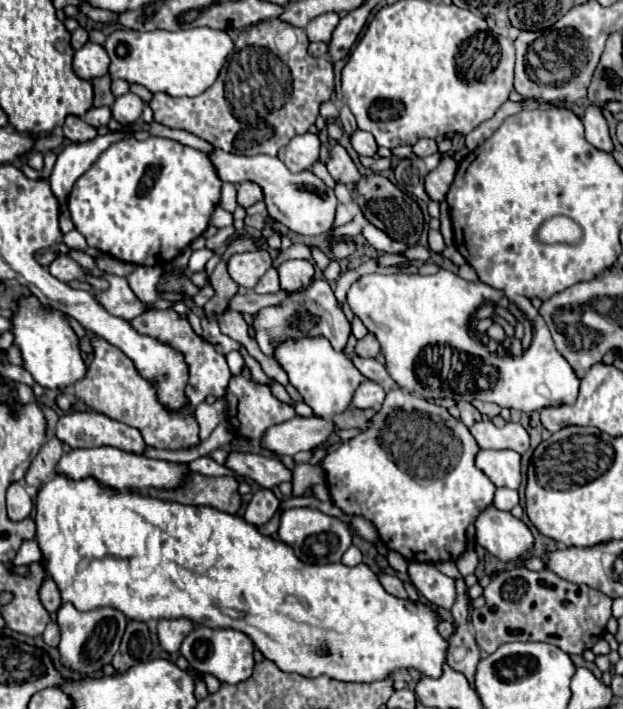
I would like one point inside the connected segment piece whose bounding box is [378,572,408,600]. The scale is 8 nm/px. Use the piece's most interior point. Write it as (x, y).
(392, 584)

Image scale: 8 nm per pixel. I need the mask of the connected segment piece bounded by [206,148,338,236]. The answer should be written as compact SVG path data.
M212 148L206 154L210 162L214 164L214 170L218 172L218 178L222 182L240 184L242 180L250 180L258 184L264 192L268 214L274 220L278 220L282 226L290 228L292 232L306 234L306 236L318 236L318 234L326 234L334 226L334 216L336 216L336 206L338 206L336 194L314 172L304 170L304 172L294 174L286 168L286 164L280 158L272 158L266 154L234 156L230 152L222 152L220 148Z

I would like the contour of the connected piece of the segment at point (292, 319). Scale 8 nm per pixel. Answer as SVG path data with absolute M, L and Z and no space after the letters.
M314 280L308 288L286 294L286 298L280 304L258 310L252 316L252 326L256 332L256 342L260 344L260 350L264 354L274 354L274 344L278 344L282 336L324 336L338 352L346 346L346 340L350 336L350 322L344 316L326 280Z

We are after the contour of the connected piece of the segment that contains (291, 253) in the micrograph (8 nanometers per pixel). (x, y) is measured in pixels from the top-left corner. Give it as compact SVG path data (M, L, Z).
M292 244L292 246L286 250L282 250L280 255L278 255L272 261L274 268L277 268L284 261L289 259L306 259L310 260L312 258L309 247L303 244Z

